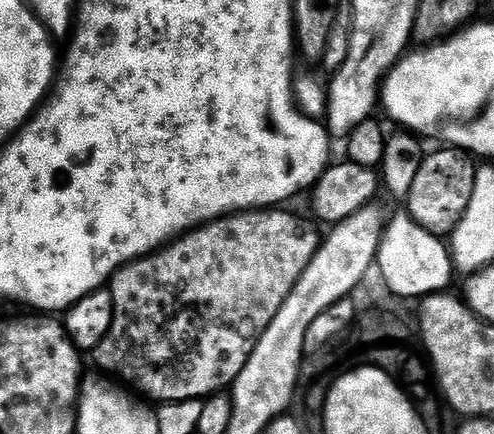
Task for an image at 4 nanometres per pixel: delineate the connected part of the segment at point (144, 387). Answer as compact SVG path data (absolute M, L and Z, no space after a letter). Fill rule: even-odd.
M287 209L240 211L222 219L214 219L211 223L205 223L202 227L179 236L178 239L166 244L162 249L152 251L151 254L145 255L141 259L134 259L132 263L127 263L124 267L119 268L109 280L109 290L115 310L112 327L109 329L108 335L93 351L93 356L99 362L100 368L98 367L98 370L130 385L140 396L146 397L148 400L159 399L160 404L187 400L203 401L216 393L226 392L245 369L255 346L259 344L259 338L263 336L267 326L277 317L277 313L285 305L289 295L295 291L299 279L321 246L321 235L315 232L313 224L306 223L301 216L294 215L291 211L283 210Z

